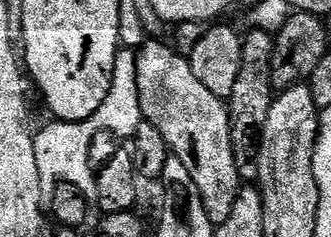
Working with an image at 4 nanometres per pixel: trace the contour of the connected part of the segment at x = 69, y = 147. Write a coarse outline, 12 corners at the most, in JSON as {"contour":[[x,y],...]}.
{"contour":[[119,49],[112,88],[83,122],[34,135],[43,187],[88,196],[98,175],[90,149],[101,130],[133,139],[144,121],[137,53]]}

